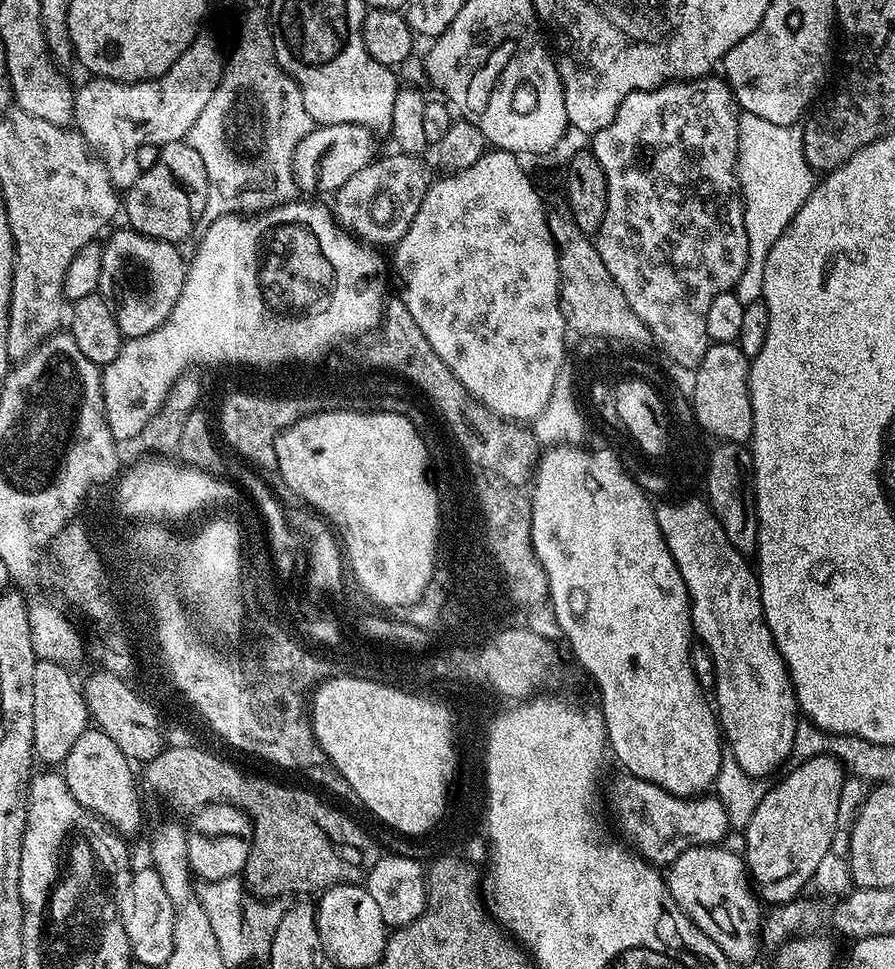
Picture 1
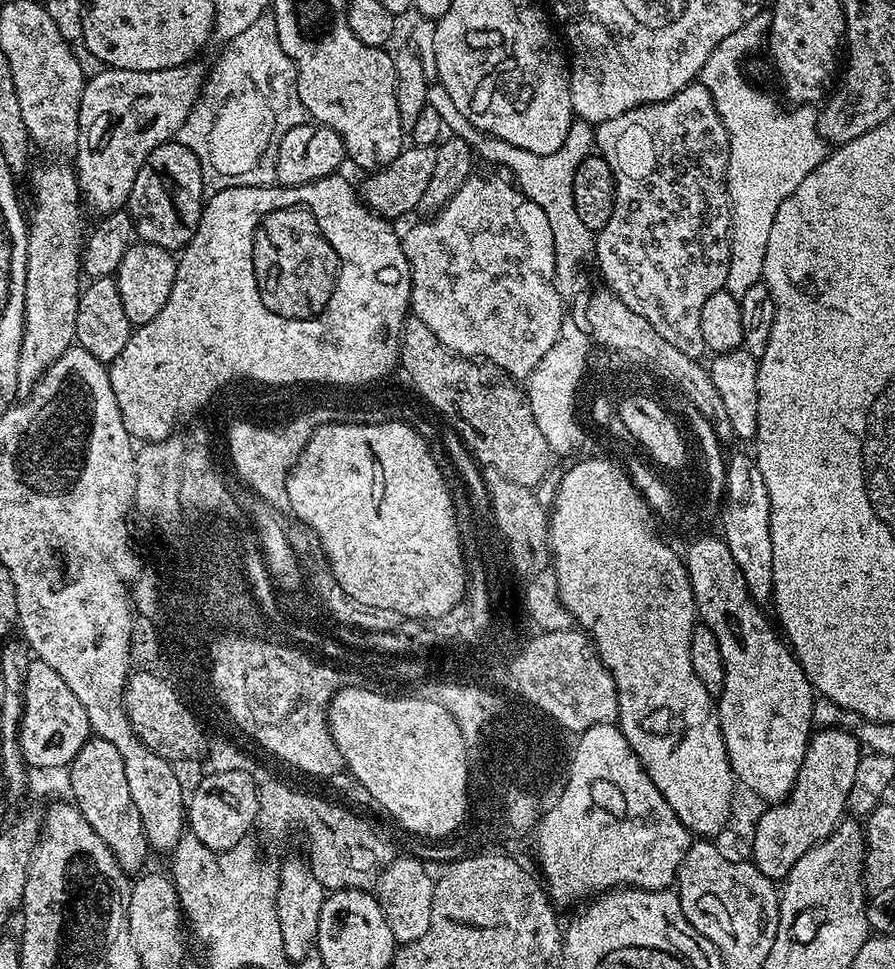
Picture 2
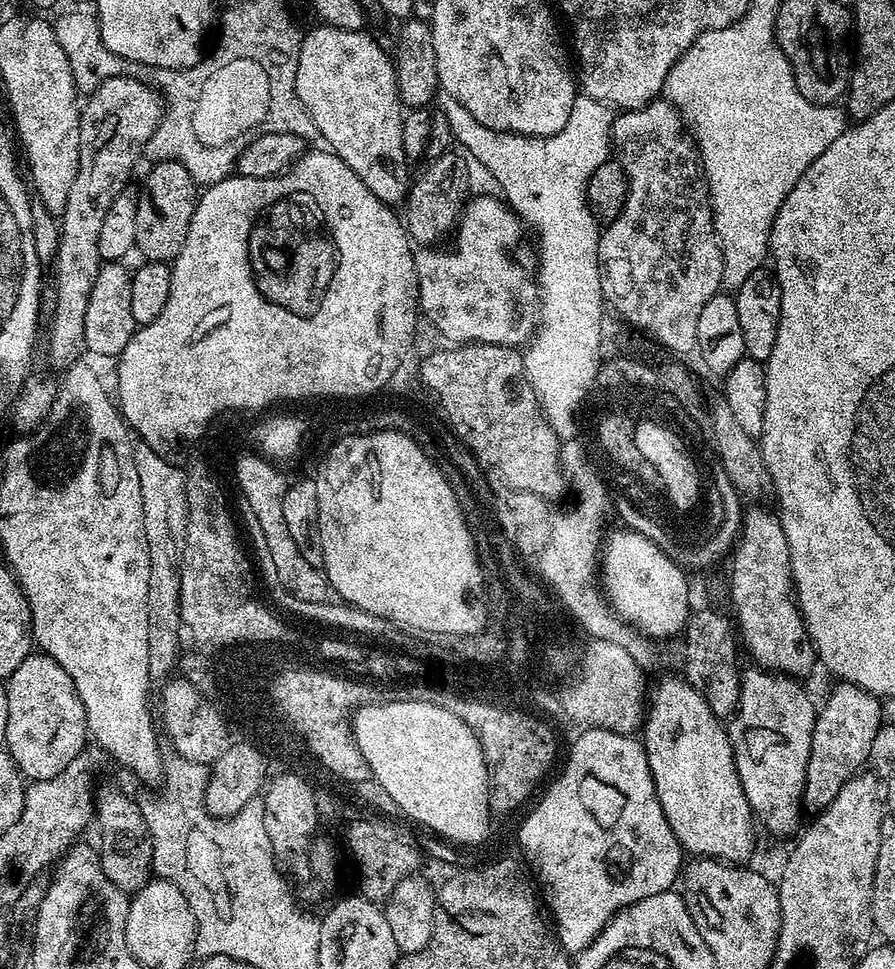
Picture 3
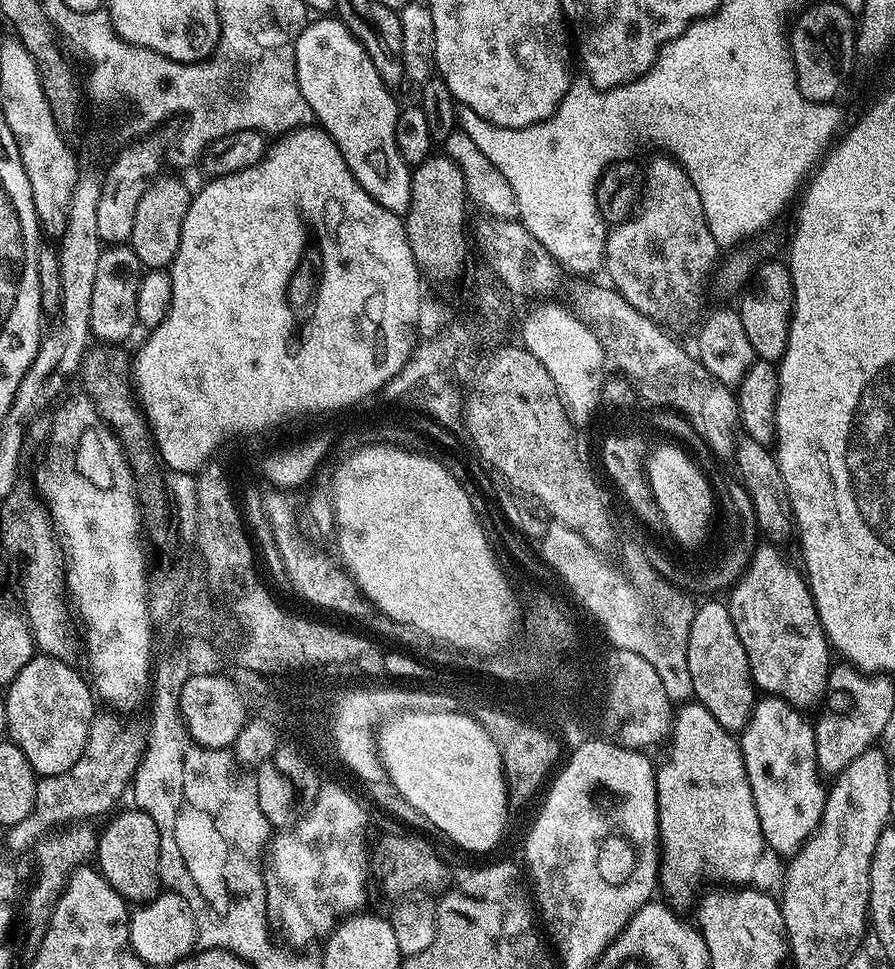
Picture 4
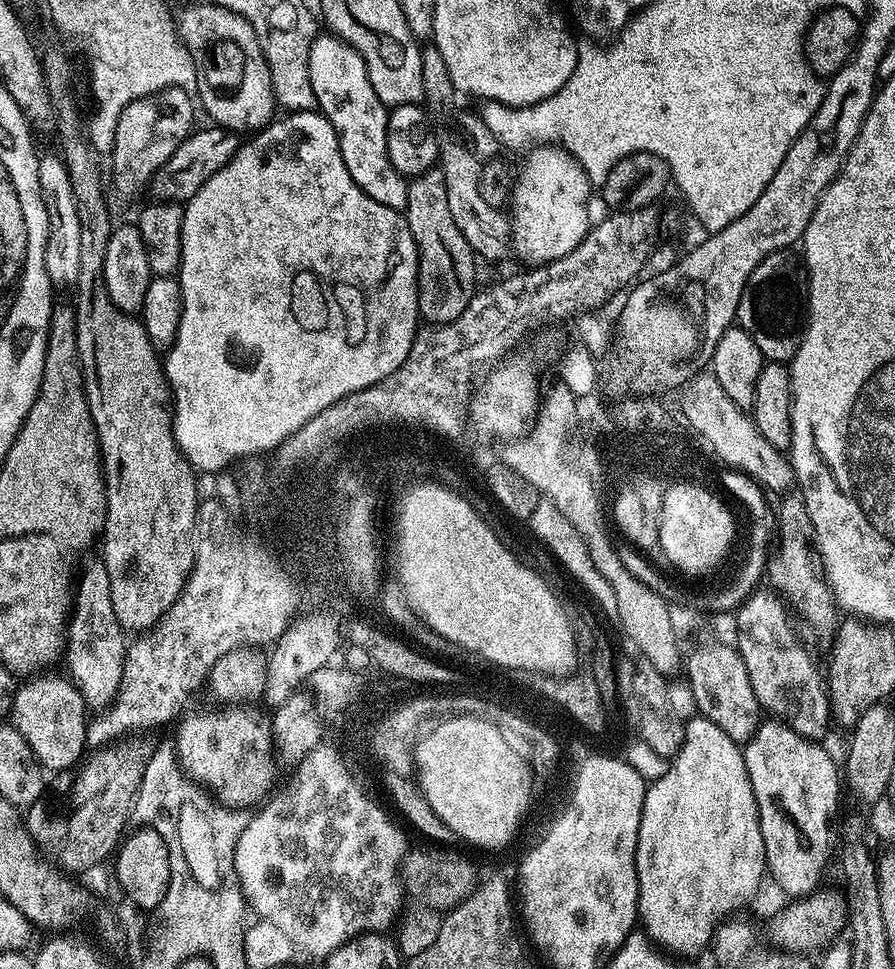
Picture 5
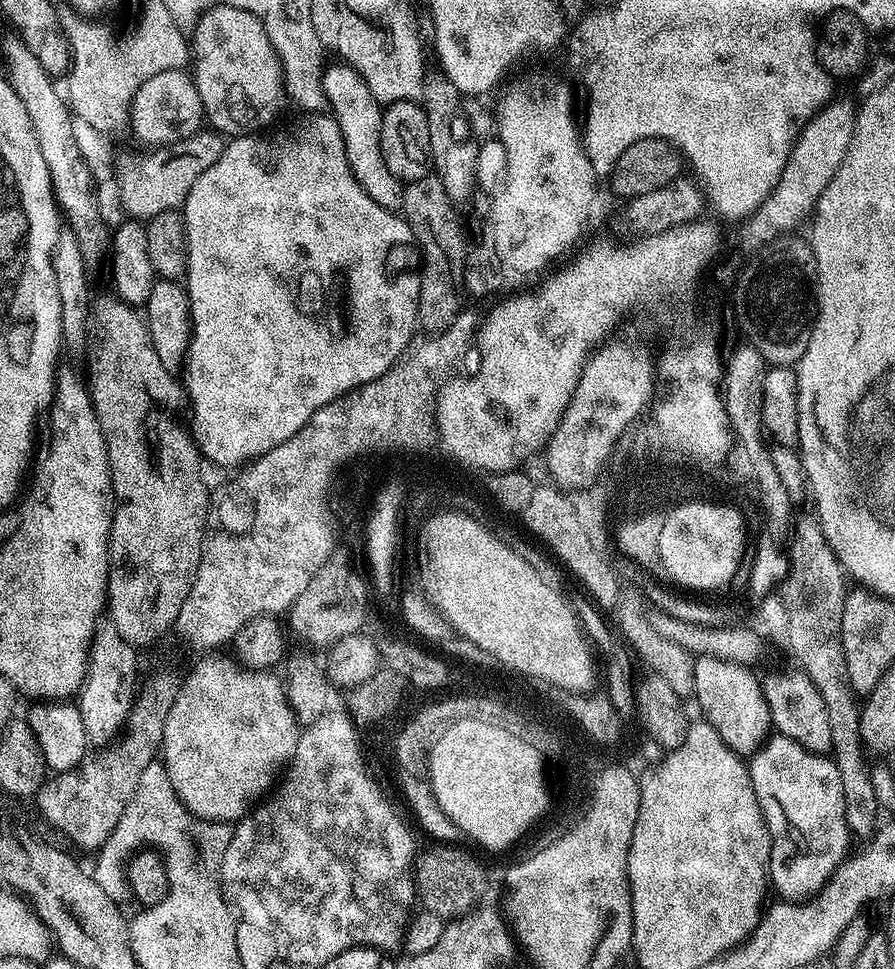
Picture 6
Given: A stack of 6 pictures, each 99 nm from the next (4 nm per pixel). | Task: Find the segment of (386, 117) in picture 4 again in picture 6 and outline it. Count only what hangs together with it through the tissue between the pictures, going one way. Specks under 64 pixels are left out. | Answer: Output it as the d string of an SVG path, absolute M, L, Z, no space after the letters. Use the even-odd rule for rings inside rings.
M329 63L324 70L322 90L331 115L342 130L342 138L346 146L346 158L350 162L350 170L354 178L383 208L397 213L402 209L403 202L398 202L398 186L402 183L397 176L390 174L390 166L382 158L380 131L384 117L382 105L370 94L370 86L355 70L346 63Z

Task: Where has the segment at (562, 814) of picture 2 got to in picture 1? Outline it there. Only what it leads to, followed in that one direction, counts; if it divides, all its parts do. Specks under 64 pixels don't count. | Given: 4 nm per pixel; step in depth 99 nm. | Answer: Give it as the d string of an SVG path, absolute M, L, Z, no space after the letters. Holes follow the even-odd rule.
M631 774L621 777L612 788L612 808L616 811L616 824L624 831L623 839L634 846L635 851L649 864L667 866L688 848L719 845L720 839L730 832L728 811L715 795L685 798L670 794L657 784L639 780Z

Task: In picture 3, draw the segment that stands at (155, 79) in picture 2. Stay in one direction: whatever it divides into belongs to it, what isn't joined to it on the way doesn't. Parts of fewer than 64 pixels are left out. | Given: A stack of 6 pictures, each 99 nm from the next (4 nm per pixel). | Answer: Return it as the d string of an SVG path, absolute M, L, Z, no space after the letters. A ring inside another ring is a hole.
M131 74L102 81L83 101L80 110L80 161L78 178L70 186L70 198L58 220L60 241L54 261L56 306L48 328L48 360L59 370L67 369L85 355L84 327L90 290L98 278L101 258L98 234L114 198L129 187L128 175L140 160L142 149L164 118L165 103L151 83L143 84Z

